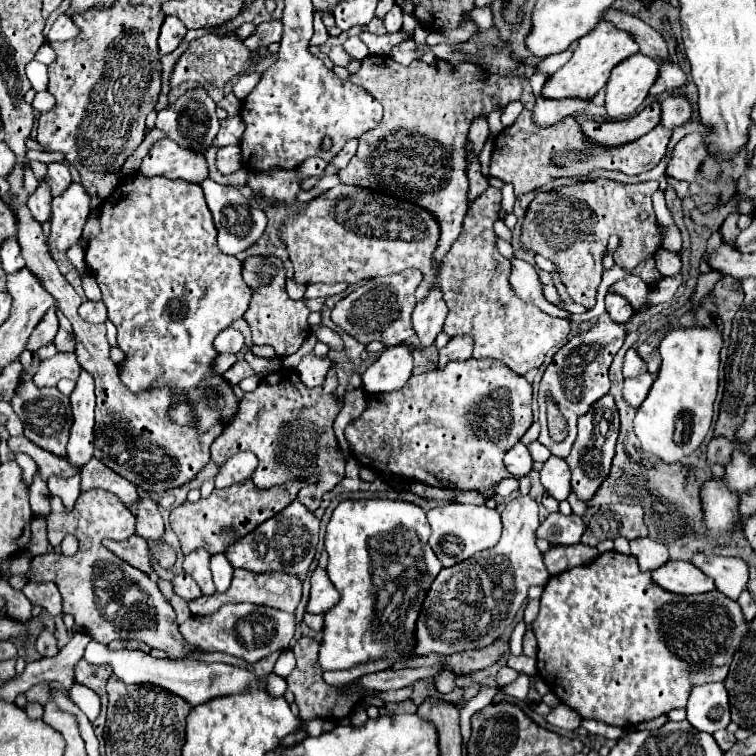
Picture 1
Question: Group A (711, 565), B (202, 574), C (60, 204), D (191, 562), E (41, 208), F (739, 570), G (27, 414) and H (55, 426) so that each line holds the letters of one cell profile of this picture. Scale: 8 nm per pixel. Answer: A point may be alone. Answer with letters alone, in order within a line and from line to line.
A F
B D
C
E
G H

